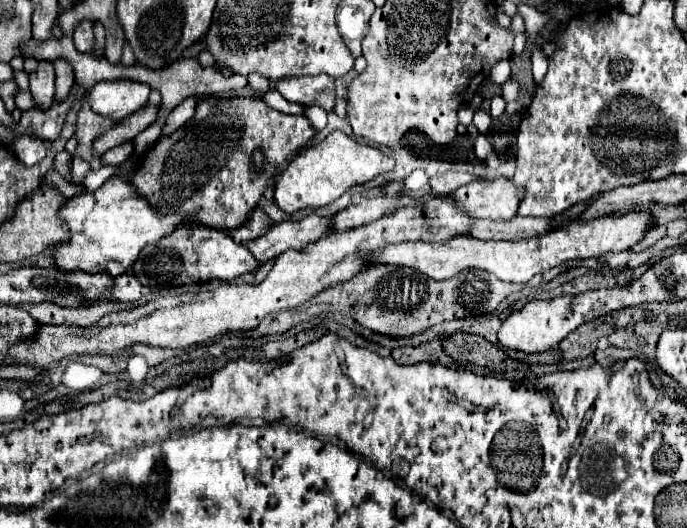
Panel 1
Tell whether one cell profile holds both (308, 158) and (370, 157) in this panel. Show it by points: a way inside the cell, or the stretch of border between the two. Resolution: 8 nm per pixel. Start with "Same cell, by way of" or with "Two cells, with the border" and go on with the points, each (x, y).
Same cell, by way of (316, 159)

